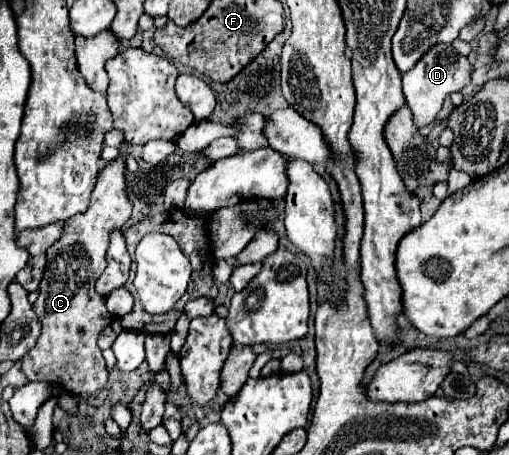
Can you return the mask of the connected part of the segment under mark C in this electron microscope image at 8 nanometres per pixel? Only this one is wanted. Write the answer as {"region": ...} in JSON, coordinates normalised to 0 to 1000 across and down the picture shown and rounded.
{"region":[[[242,330],[242,338],[230,352],[214,356],[194,378],[191,409],[179,426],[171,466],[128,484],[124,523],[116,523],[116,532],[108,532],[92,549],[92,589],[77,629],[77,655],[65,668],[65,681],[84,712],[84,730],[77,738],[73,760],[45,787],[45,800],[41,800],[41,818],[53,826],[57,840],[116,844],[132,862],[163,866],[163,870],[179,870],[210,848],[210,813],[206,813],[202,778],[191,760],[191,738],[198,734],[206,716],[222,708],[222,695],[206,677],[206,651],[187,642],[187,620],[206,593],[206,554],[214,541],[218,510],[238,501],[257,475],[257,448],[246,426],[246,347],[250,347],[250,330]]]}

